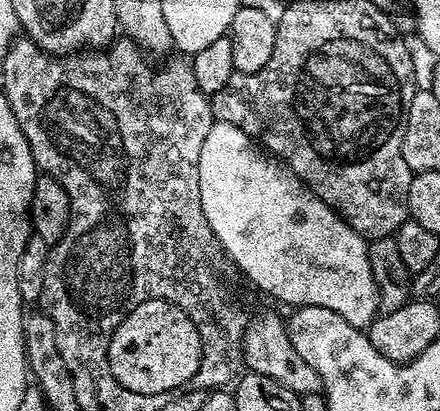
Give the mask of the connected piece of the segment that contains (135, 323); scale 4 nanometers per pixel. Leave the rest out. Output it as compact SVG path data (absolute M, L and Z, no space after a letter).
M149 296L138 303L118 323L110 339L108 358L114 379L138 395L172 395L183 390L194 379L202 359L202 339L192 319L193 314L185 306L175 305L163 296Z

